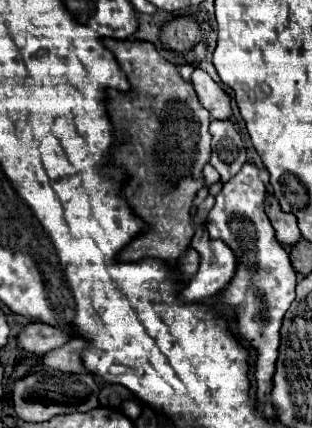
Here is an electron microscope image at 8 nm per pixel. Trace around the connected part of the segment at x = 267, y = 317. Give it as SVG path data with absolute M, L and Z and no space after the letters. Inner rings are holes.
M245 162L245 166L237 172L237 176L233 176L223 190L215 196L215 206L211 208L209 216L207 216L207 230L211 234L211 238L219 238L225 244L229 244L239 260L237 266L237 274L235 278L229 282L229 286L223 290L221 294L221 302L233 306L237 310L237 324L239 324L239 334L257 350L257 362L255 362L255 388L257 388L257 398L261 402L267 400L267 394L271 390L271 382L273 382L273 372L275 372L275 360L277 360L277 348L279 348L279 328L281 328L281 320L287 312L287 308L291 306L291 302L295 300L295 272L289 260L287 250L275 240L275 230L265 214L265 184L259 178L259 170L255 164Z

